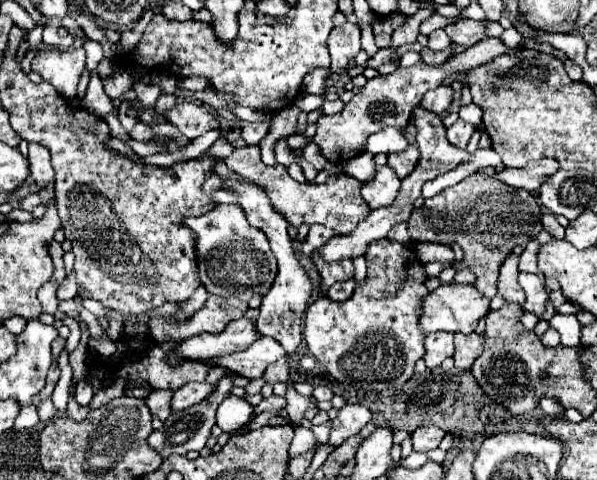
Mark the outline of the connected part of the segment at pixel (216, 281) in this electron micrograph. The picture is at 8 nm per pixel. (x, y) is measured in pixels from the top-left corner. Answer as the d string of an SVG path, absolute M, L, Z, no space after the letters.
M217 205L201 217L187 217L181 221L195 233L197 269L203 287L211 295L239 297L249 301L255 295L265 295L277 275L277 261L263 231L251 227L239 211L239 205Z

